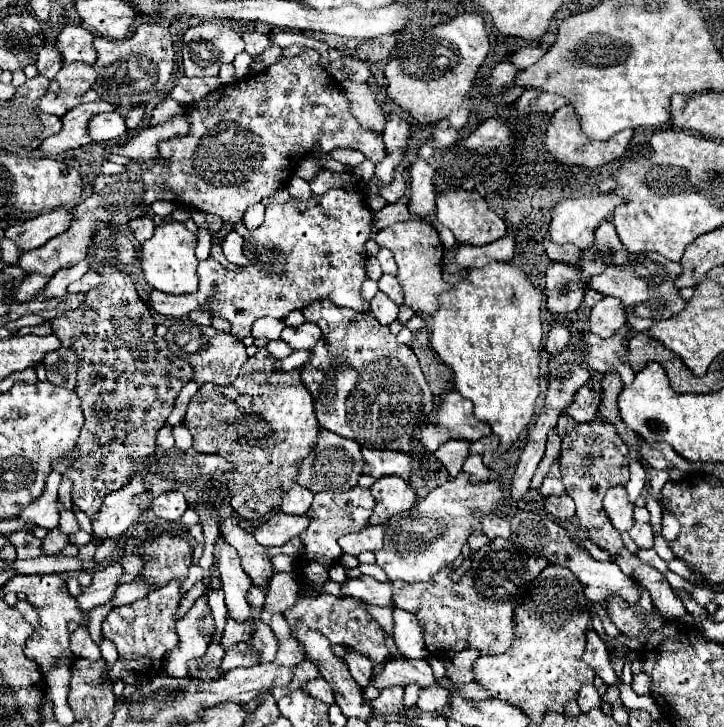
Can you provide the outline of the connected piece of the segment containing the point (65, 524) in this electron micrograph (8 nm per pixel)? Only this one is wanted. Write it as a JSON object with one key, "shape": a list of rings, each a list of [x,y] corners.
{"shape":[[[60,506],[60,526],[58,526],[66,536],[72,536],[72,534],[76,534],[78,530],[80,530],[80,526],[78,526],[78,522],[76,522],[76,516],[74,516],[74,512],[72,510],[64,510],[62,506]]]}

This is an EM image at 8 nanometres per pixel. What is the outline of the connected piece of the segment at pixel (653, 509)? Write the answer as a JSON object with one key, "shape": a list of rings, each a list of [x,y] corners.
{"shape":[[[649,495],[646,499],[645,507],[651,515],[650,522],[652,523],[653,530],[661,534],[663,512],[660,505],[653,496]]]}

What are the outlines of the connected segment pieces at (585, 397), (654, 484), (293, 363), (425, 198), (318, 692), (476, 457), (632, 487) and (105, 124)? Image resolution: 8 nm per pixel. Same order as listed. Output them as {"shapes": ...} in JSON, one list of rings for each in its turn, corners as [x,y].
{"shapes":[[[[582,386],[576,392],[574,402],[564,410],[564,414],[572,416],[576,422],[592,422],[598,406],[600,406],[600,394],[588,386]]],[[[650,468],[648,474],[650,474],[650,492],[652,492],[652,494],[658,498],[658,502],[660,502],[660,490],[662,490],[662,486],[664,486],[666,480],[668,480],[668,472],[666,472],[666,470],[654,470],[654,468]]],[[[294,350],[288,358],[284,360],[278,360],[278,366],[282,370],[290,370],[290,368],[300,368],[302,364],[306,364],[306,360],[310,360],[312,352],[300,352],[300,350]]],[[[418,156],[412,162],[412,182],[410,182],[410,212],[412,214],[428,214],[434,212],[434,170],[430,164]]],[[[316,678],[316,680],[312,680],[312,682],[308,682],[306,686],[304,686],[304,690],[306,692],[310,692],[310,696],[316,696],[318,700],[322,700],[322,702],[326,702],[326,704],[334,704],[334,690],[330,688],[330,684],[324,680],[324,678]]],[[[470,454],[470,456],[466,458],[462,470],[470,474],[470,482],[472,482],[472,484],[476,484],[476,482],[486,482],[486,480],[490,480],[490,474],[492,474],[490,468],[484,466],[480,454]]],[[[634,458],[630,460],[630,480],[626,484],[626,490],[630,494],[630,502],[634,502],[638,498],[638,494],[642,494],[642,488],[646,484],[646,468],[642,468]]],[[[118,112],[110,114],[98,114],[90,120],[88,132],[94,142],[104,142],[104,140],[116,140],[126,134],[126,120]]]]}

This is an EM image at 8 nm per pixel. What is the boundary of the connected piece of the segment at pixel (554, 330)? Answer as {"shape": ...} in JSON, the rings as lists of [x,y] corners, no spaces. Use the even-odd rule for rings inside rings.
{"shape":[[[554,324],[546,334],[546,350],[548,352],[560,352],[568,340],[570,340],[570,330],[562,324]]]}

